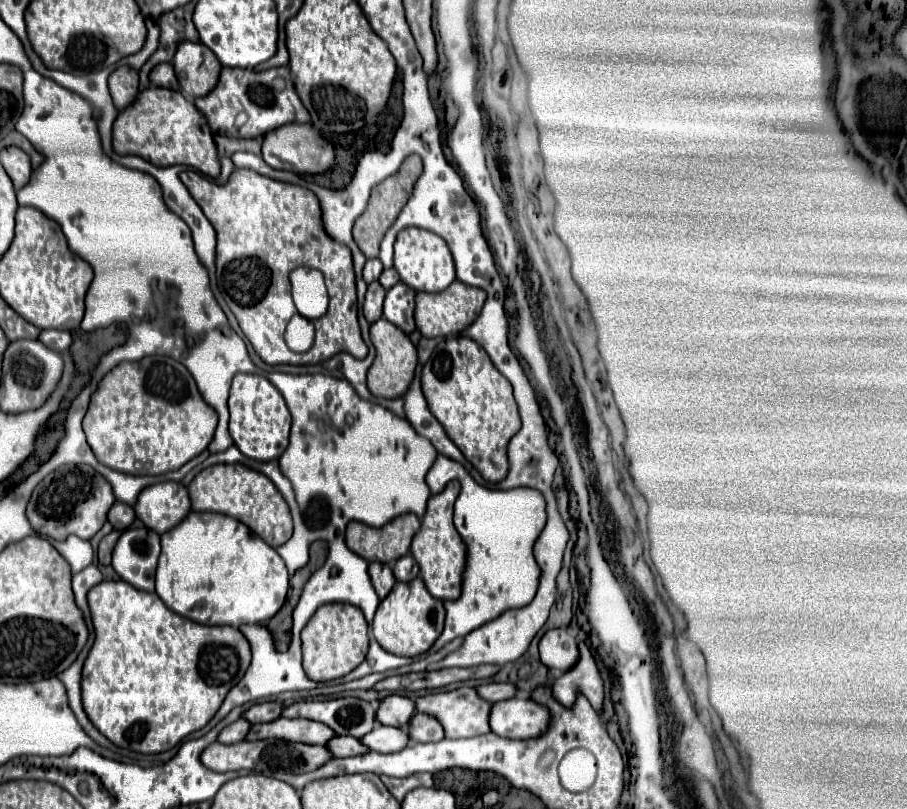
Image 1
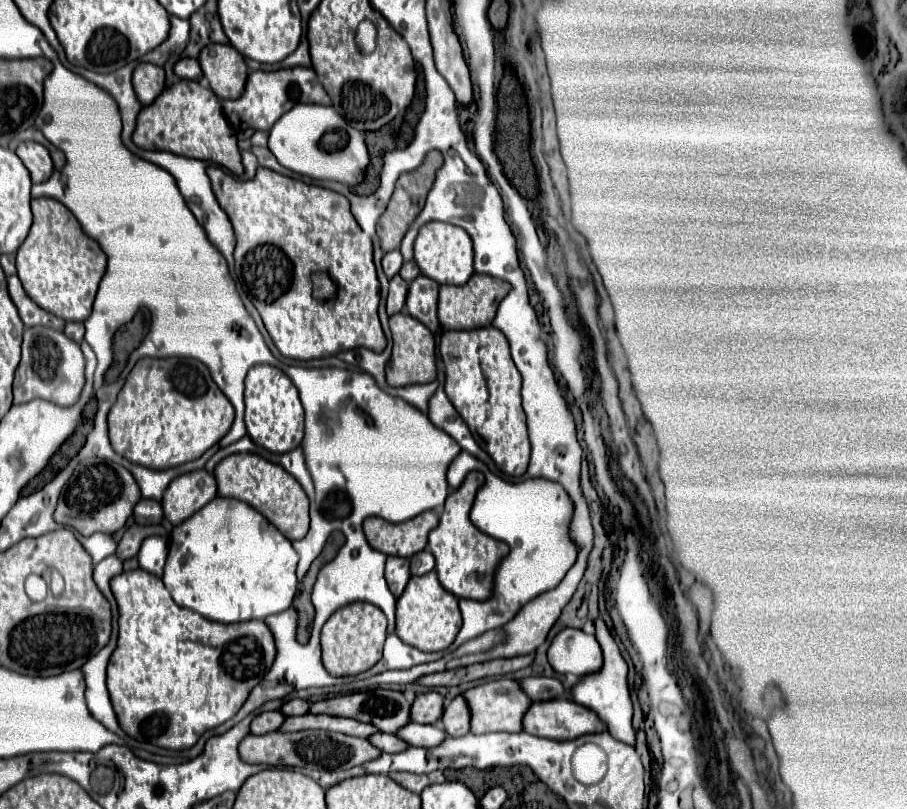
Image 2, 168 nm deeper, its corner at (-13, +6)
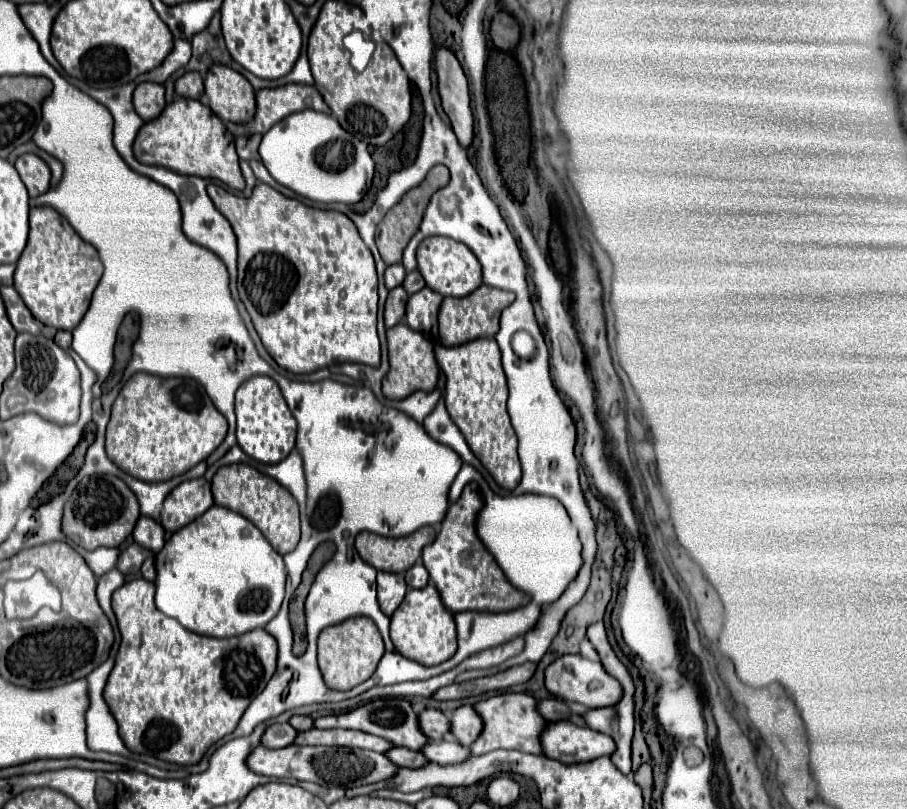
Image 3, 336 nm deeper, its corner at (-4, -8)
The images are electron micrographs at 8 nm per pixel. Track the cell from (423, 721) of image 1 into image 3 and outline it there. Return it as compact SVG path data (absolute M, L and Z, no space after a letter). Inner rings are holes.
M465 704L453 712L451 732L463 746L473 744L481 730L483 730L483 720L479 720L479 714L471 704Z

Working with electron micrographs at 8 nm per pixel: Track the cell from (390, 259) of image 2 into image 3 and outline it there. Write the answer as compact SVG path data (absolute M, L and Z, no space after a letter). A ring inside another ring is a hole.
M393 264L393 266L387 266L385 270L385 284L389 290L393 290L395 286L401 286L405 280L405 268L403 264Z

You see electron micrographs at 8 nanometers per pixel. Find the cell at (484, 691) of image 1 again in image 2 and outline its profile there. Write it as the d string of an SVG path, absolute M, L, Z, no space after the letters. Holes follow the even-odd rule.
M532 676L532 678L522 678L518 680L520 688L528 694L532 702L538 700L552 700L564 696L564 686L556 678L546 678L546 676Z

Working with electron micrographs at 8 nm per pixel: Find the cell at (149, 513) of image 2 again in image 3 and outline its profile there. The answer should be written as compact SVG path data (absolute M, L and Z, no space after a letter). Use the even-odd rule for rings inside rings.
M141 516L139 524L135 526L133 538L139 546L143 546L143 548L151 550L153 554L157 554L165 544L165 528L159 522L155 522L153 518Z

